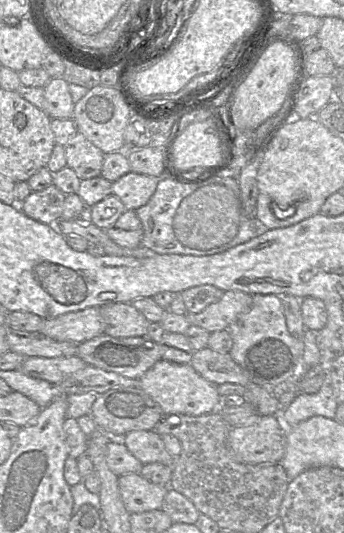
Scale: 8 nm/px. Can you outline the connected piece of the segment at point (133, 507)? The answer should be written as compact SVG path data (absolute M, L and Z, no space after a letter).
M124 474L118 478L123 504L130 514L160 510L169 486L148 481L140 474Z

